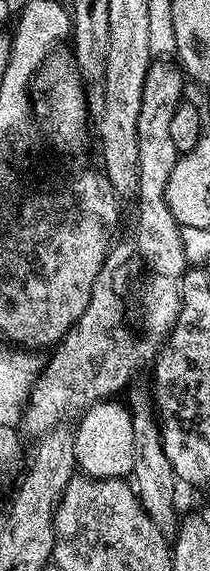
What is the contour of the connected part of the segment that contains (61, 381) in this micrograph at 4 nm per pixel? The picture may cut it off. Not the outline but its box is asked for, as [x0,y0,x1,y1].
[21,61,189,437]

